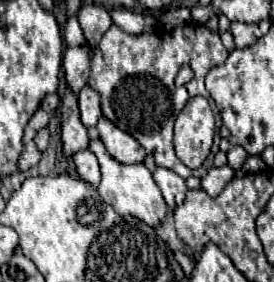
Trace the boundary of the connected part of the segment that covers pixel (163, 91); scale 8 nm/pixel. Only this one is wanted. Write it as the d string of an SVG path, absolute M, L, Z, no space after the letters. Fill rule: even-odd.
M188 23L184 27L172 29L170 33L144 33L144 35L128 35L120 31L116 25L112 25L102 35L98 47L94 47L88 85L96 89L102 97L102 115L108 117L122 131L130 133L146 149L146 153L154 157L156 165L172 169L184 179L188 179L190 175L204 177L212 167L212 159L218 151L220 137L216 135L212 153L204 161L204 165L198 167L198 171L192 171L180 165L174 153L172 129L176 115L190 97L204 95L212 103L210 93L204 87L204 77L212 67L222 65L226 57L228 51L220 41L218 31L210 31L206 25L200 23ZM182 65L192 67L194 79L184 87L176 87L174 77Z

